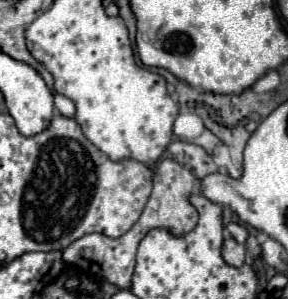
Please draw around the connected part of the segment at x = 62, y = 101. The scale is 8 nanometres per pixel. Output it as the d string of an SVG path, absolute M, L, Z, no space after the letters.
M55 95L55 109L65 115L65 117L73 117L75 115L75 105L71 99L67 99L65 95Z

